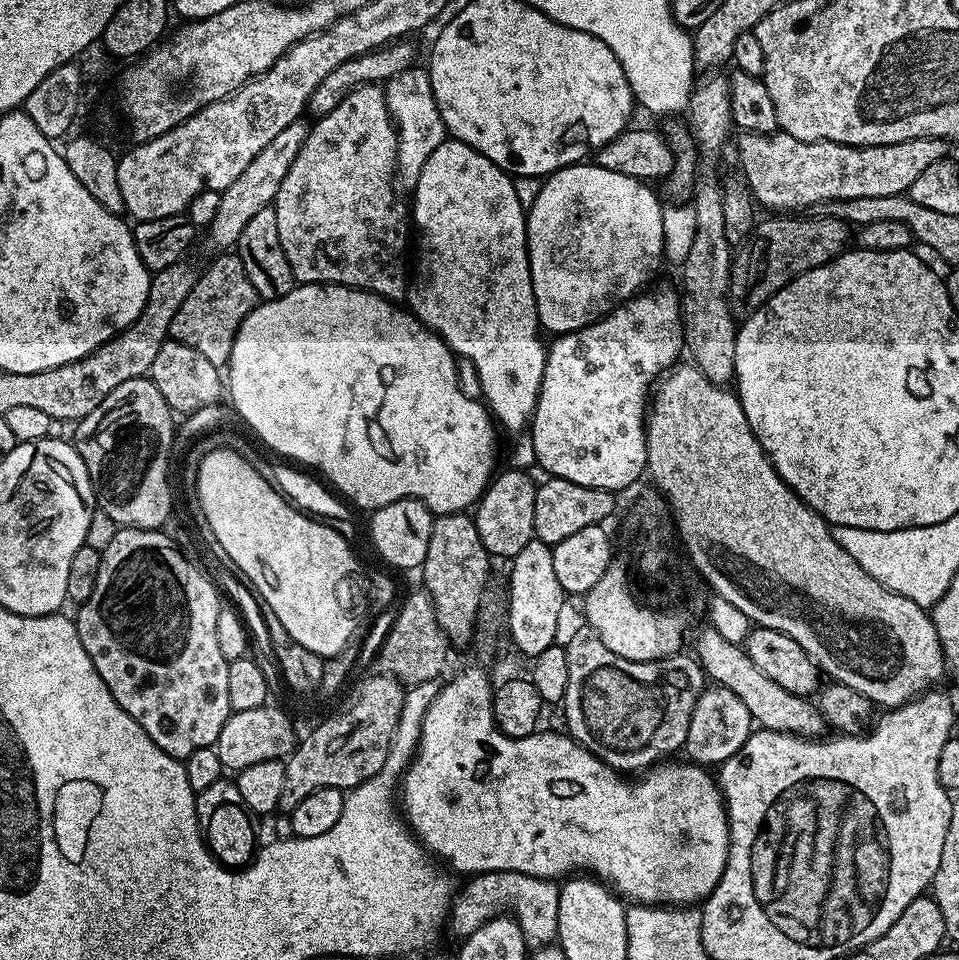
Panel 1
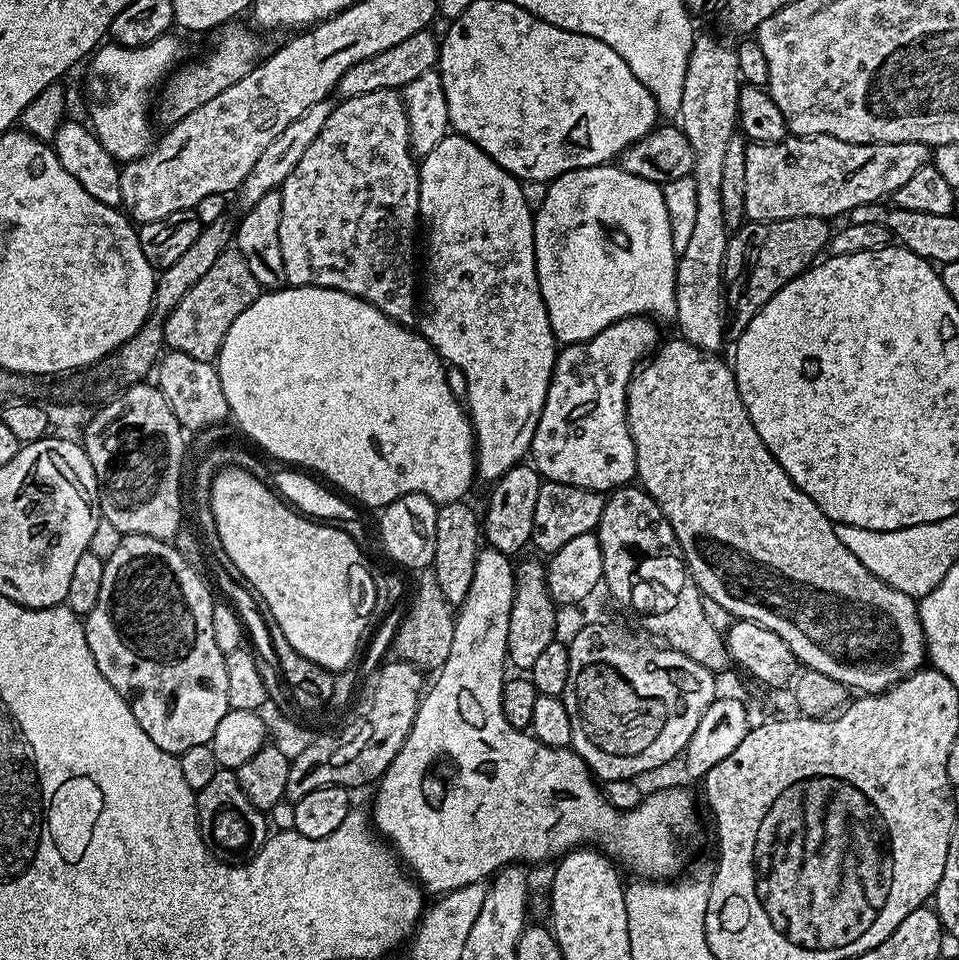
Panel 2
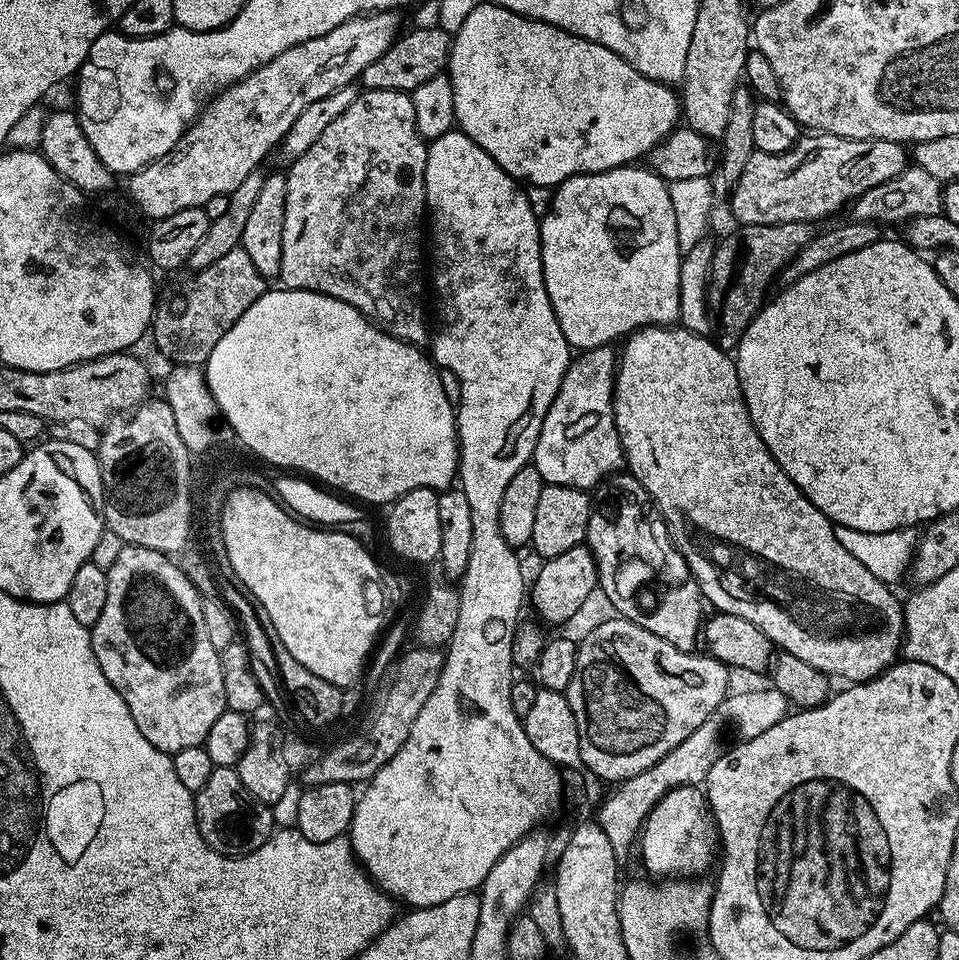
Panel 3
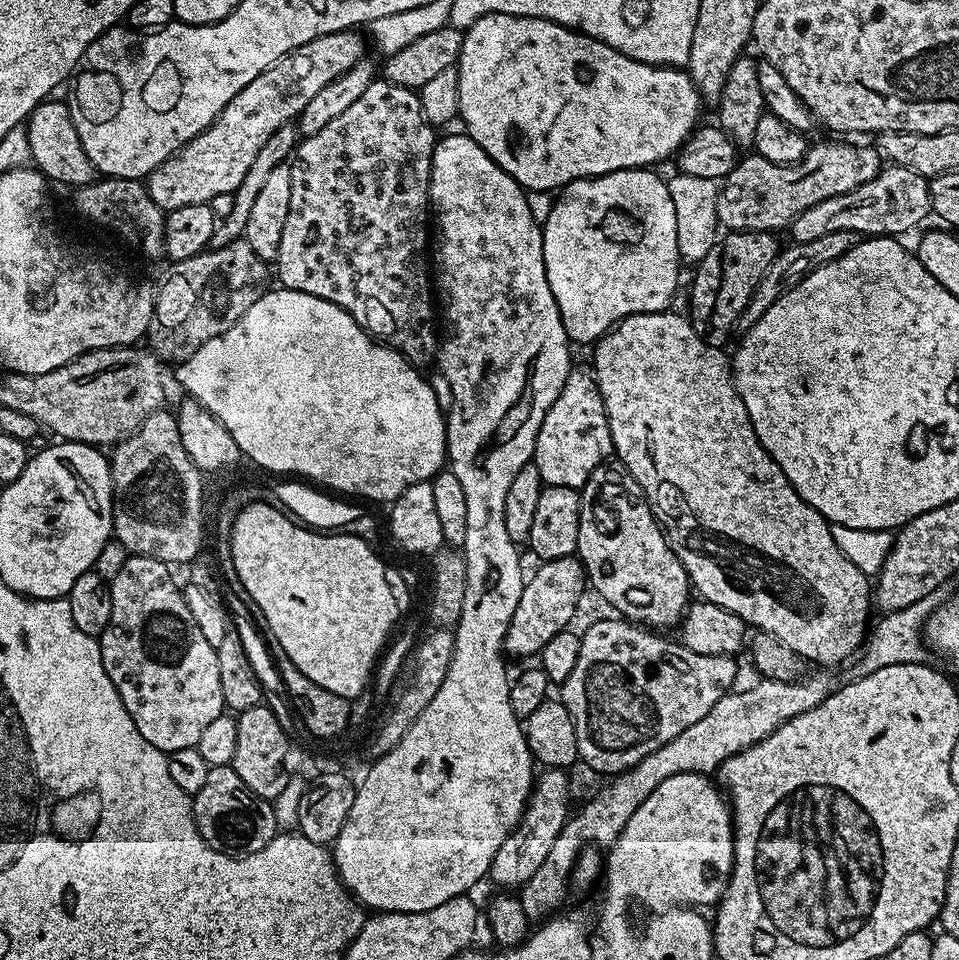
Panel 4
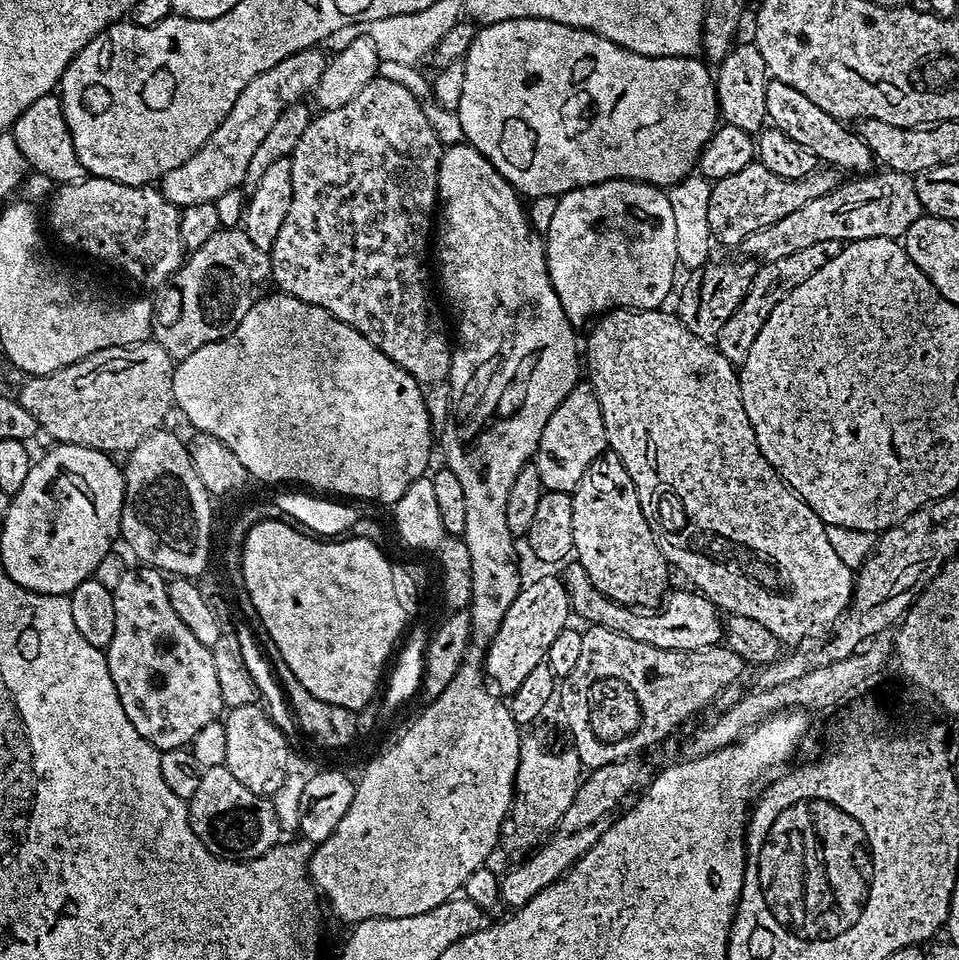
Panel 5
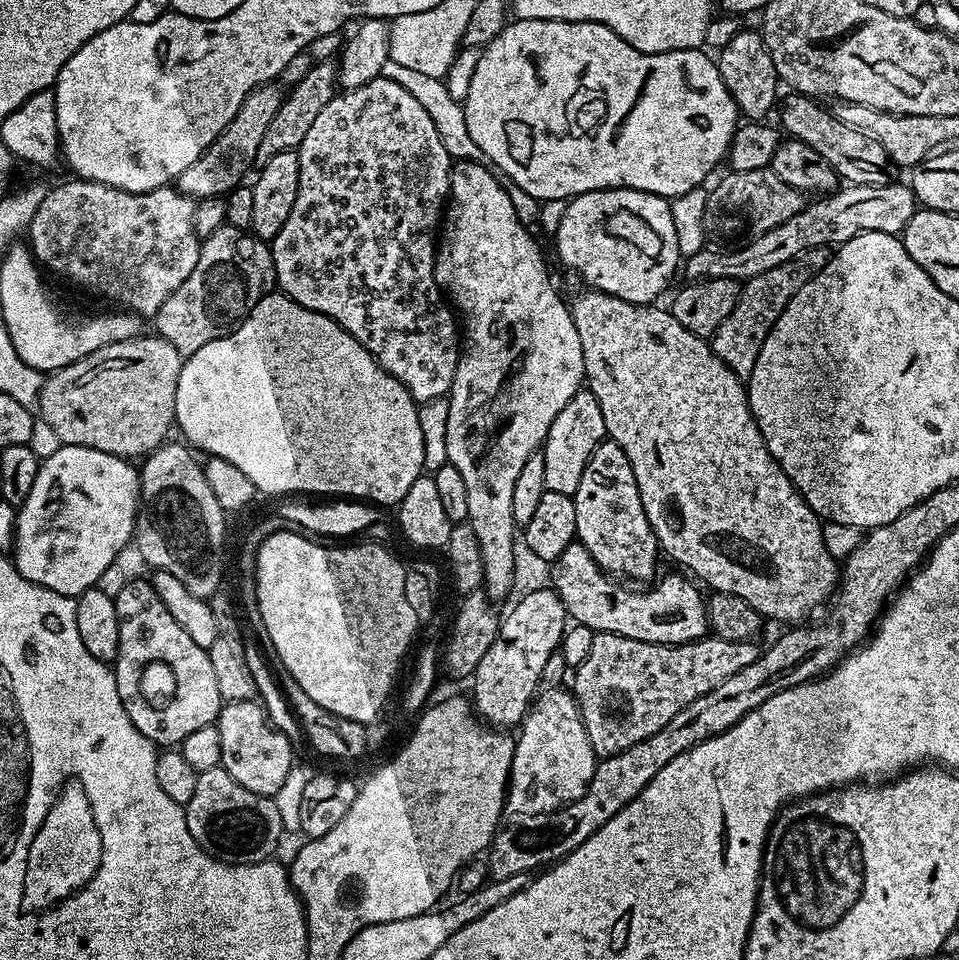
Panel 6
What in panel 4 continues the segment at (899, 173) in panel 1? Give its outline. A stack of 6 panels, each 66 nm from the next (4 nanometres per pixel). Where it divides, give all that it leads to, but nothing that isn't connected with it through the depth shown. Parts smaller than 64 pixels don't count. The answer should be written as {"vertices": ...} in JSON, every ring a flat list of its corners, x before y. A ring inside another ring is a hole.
{"vertices":[[813,143,807,154,796,164,775,164,755,154,748,154,745,160,744,157,737,159,732,173,724,177,720,184,718,218,721,225,733,232,775,233,776,228,787,229,792,220,802,214,802,210,810,210,810,206,818,206,818,202,826,202,826,198,846,194,873,180,882,167,882,156,873,145,872,148,868,144]]}

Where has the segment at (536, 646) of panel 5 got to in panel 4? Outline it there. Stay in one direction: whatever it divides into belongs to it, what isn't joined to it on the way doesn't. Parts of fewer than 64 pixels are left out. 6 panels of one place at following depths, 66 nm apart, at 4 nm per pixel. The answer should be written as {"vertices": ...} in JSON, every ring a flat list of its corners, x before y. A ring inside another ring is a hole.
{"vertices":[[575,555,543,561,535,579,524,583,522,598,518,598,518,610,514,610,514,618,504,639,505,653,509,657,535,657,539,654,542,646,546,646,546,642,550,642,554,634,569,627,576,607,581,603,580,595,583,594,584,588,586,592,584,565]]}

